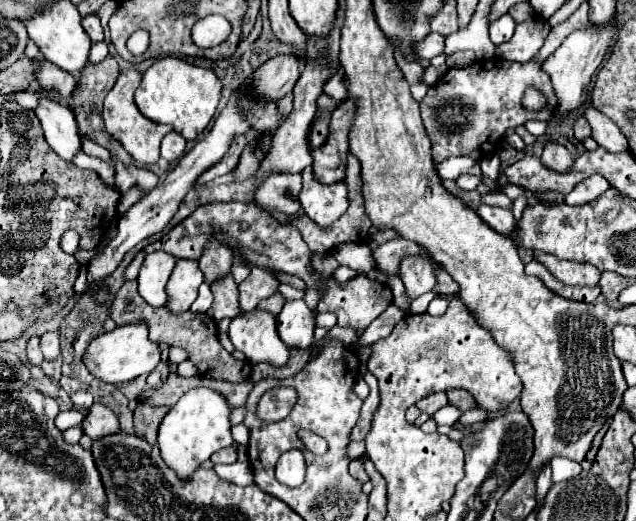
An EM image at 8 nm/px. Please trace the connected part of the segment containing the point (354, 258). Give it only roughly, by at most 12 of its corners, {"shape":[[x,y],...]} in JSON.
{"shape":[[341,243],[339,265],[357,273],[375,269],[367,243]]}

